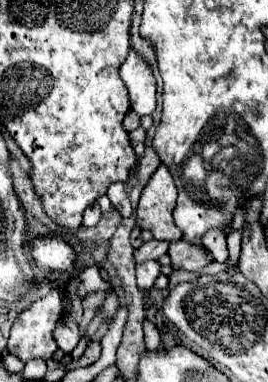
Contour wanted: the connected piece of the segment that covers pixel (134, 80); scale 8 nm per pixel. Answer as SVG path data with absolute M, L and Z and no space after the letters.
M132 51L120 67L120 77L130 91L132 109L142 115L152 115L156 109L156 79L150 63Z

